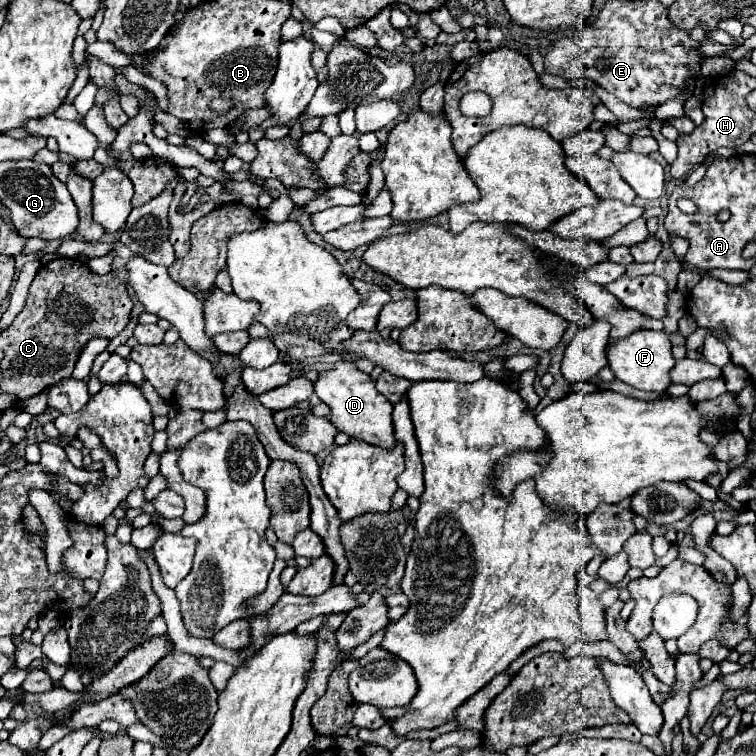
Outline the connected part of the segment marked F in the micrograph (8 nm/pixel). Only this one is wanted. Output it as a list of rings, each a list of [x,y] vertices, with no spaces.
[[[641,330],[631,336],[619,340],[607,350],[609,368],[615,372],[615,378],[643,392],[667,392],[671,386],[669,370],[675,366],[675,358],[671,354],[671,342],[665,332]]]

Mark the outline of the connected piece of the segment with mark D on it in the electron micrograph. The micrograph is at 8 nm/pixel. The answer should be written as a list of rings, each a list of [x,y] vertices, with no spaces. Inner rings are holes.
[[[337,362],[333,370],[319,372],[319,380],[315,382],[315,394],[331,408],[331,422],[339,432],[345,432],[349,438],[367,442],[371,446],[393,448],[393,404],[377,392],[375,382],[369,374],[363,374],[355,368],[353,362]]]

